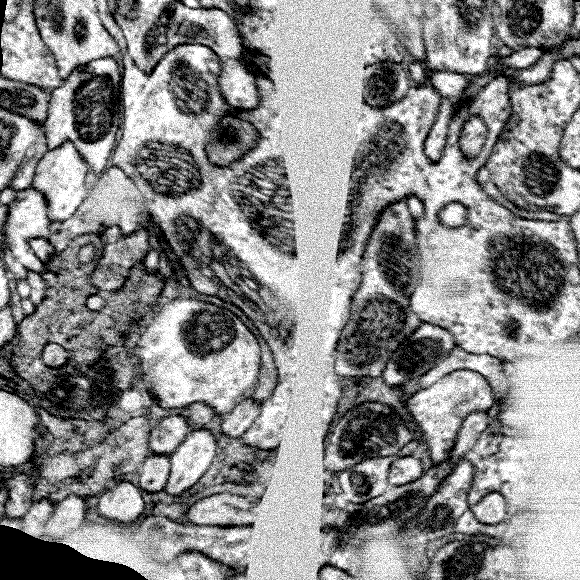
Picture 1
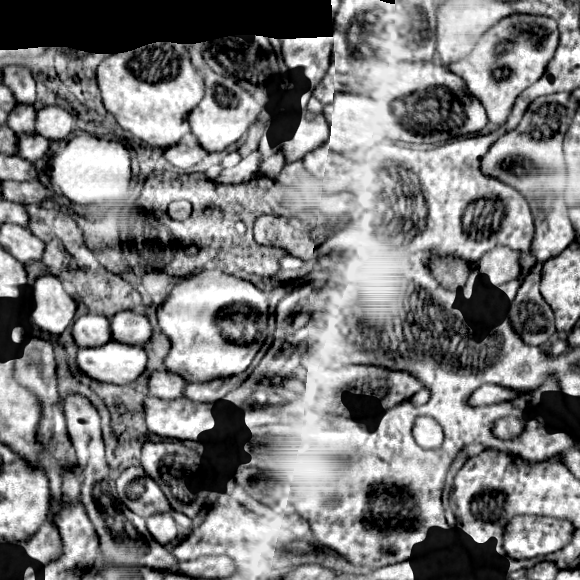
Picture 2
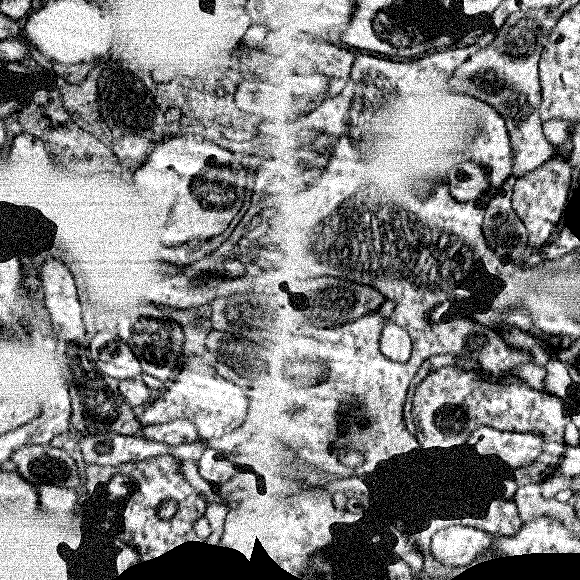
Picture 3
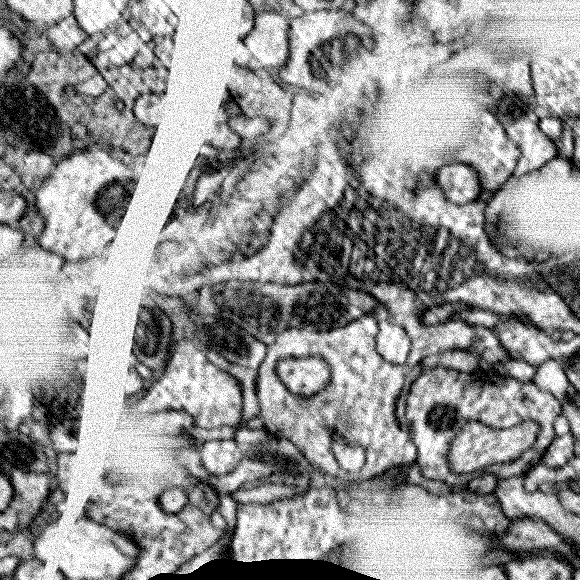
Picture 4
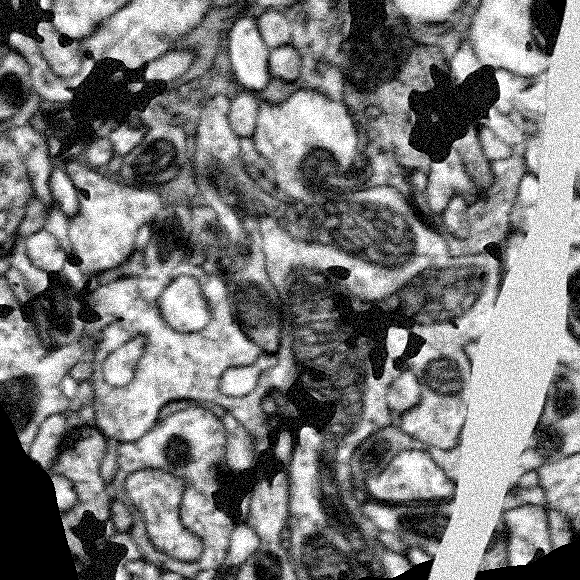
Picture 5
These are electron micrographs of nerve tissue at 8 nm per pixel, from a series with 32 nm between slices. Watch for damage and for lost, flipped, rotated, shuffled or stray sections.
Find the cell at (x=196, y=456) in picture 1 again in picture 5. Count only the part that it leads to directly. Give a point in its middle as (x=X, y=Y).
(x=248, y=56)

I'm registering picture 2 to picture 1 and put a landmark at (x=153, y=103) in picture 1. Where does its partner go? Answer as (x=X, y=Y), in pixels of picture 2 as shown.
(x=459, y=179)

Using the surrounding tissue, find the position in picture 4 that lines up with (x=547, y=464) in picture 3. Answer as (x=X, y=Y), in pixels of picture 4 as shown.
(x=532, y=456)

